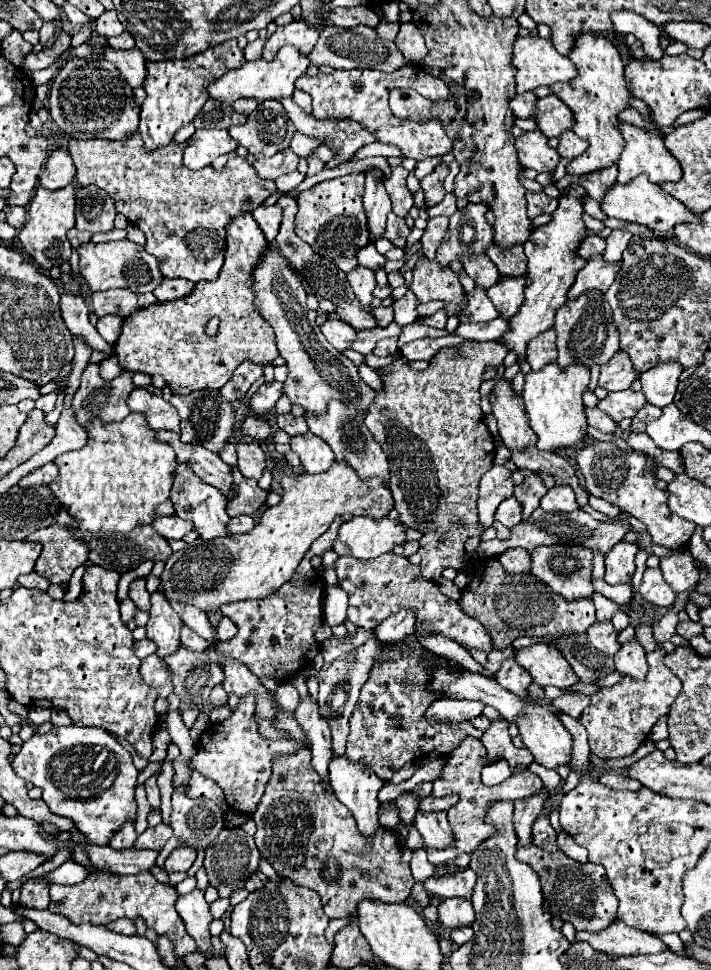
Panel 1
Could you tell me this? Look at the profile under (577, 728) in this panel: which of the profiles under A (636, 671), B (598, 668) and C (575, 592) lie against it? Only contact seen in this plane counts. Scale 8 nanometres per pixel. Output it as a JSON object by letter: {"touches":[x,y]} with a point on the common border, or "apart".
{"A":"apart","B":"apart","C":"apart"}

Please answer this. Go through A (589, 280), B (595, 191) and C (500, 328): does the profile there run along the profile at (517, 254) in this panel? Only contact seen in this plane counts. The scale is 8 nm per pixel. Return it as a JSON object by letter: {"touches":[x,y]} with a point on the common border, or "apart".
{"A":"apart","B":"apart","C":"apart"}

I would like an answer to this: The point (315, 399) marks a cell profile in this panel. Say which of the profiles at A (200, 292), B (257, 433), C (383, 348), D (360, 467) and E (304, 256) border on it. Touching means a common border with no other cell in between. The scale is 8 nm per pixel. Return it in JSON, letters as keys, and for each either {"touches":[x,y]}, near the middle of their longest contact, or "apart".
{"A":{"touches":[257,309]},"B":"apart","C":"apart","D":{"touches":[342,403]},"E":{"touches":[288,263]}}

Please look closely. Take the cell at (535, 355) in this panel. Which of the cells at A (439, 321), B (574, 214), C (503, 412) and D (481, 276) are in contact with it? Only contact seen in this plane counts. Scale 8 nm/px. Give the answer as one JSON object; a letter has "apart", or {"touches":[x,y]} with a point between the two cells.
{"A":"apart","B":{"touches":[532,339]},"C":"apart","D":"apart"}

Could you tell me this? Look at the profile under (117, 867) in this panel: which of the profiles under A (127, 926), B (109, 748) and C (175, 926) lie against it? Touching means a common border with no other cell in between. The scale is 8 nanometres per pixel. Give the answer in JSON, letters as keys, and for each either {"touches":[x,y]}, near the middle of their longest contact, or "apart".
{"A":"apart","B":{"touches":[98,844]},"C":{"touches":[119,874]}}

